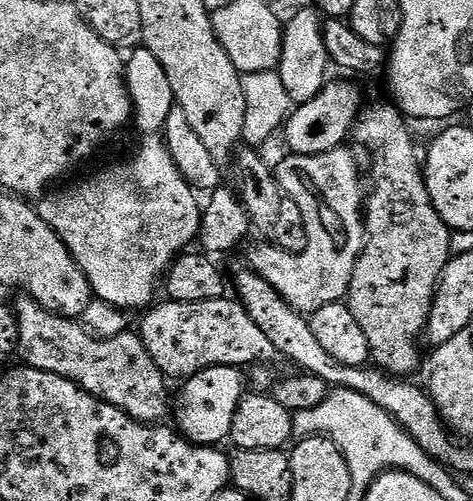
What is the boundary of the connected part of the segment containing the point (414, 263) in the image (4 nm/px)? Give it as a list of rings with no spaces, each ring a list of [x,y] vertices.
[[[389,101],[378,102],[374,107],[363,109],[359,114],[357,122],[354,123],[352,131],[352,138],[355,138],[362,146],[367,146],[368,149],[374,153],[374,187],[369,187],[368,197],[364,202],[364,221],[366,224],[366,246],[363,248],[362,255],[359,257],[359,262],[355,264],[355,271],[352,272],[352,282],[348,295],[348,305],[352,316],[356,316],[356,324],[360,324],[360,328],[364,328],[364,336],[368,336],[368,344],[370,345],[370,356],[373,365],[379,370],[385,370],[388,374],[395,376],[414,376],[418,370],[418,365],[423,365],[424,354],[422,358],[422,350],[418,347],[418,341],[423,341],[426,334],[426,326],[430,323],[430,309],[434,304],[434,293],[438,290],[438,281],[444,272],[446,263],[452,257],[452,249],[450,250],[450,237],[452,231],[450,227],[444,224],[444,220],[436,212],[436,208],[430,199],[430,193],[426,187],[426,175],[423,167],[420,165],[420,150],[414,147],[414,138],[410,135],[410,130],[407,119],[404,117],[401,110],[397,106],[391,104]]]

